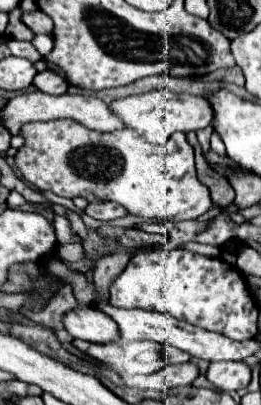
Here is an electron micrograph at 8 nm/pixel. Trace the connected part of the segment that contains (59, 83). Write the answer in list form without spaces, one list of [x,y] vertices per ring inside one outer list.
[[[50,70],[36,74],[32,84],[44,94],[66,94],[68,90],[68,82],[60,74],[52,74]]]

